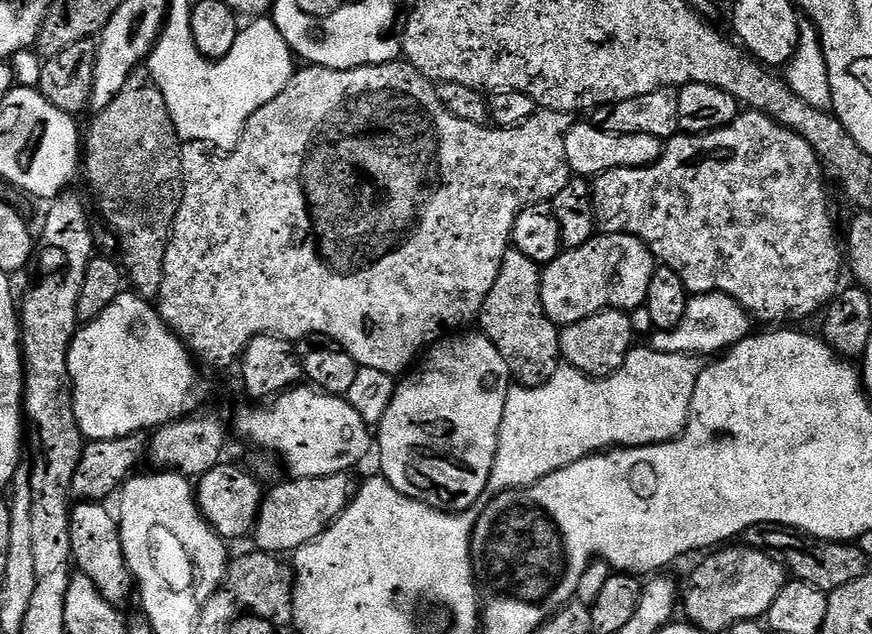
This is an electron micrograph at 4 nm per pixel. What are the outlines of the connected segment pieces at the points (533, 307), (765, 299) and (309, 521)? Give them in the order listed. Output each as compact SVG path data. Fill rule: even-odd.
M515 250L507 252L500 264L498 282L494 282L494 290L486 294L486 302L478 317L479 331L494 342L498 354L502 354L509 377L525 388L542 386L562 367L560 328L550 322L542 306L541 271L541 265L526 258L526 254Z
M751 110L741 111L740 115L736 117L734 122L730 122L730 126L725 128L719 128L713 132L707 132L701 136L690 136L687 134L677 134L672 137L671 140L667 141L663 145L660 157L654 164L648 164L644 168L615 168L614 170L606 170L601 172L599 176L595 177L591 181L592 185L592 201L594 202L594 214L596 215L596 226L601 233L609 232L610 234L630 234L636 236L643 244L647 244L648 249L652 252L653 256L656 257L657 261L663 267L674 270L674 274L678 274L678 278L682 278L684 288L690 294L701 296L702 294L710 294L711 292L721 292L726 294L730 298L737 300L741 306L744 307L744 311L748 313L749 317L753 321L759 322L759 320L765 320L765 325L768 326L780 326L783 320L804 320L807 316L812 316L816 311L823 309L825 306L832 303L832 297L836 295L838 289L841 287L840 284L840 267L843 269L846 264L846 256L842 251L842 236L836 233L836 224L832 221L832 208L828 205L828 188L824 185L826 181L826 169L820 160L814 154L814 150L810 146L810 142L806 142L796 132L791 132L789 128L783 128L781 124L777 124L775 120L770 116L764 116L761 112L754 112Z
M352 472L333 476L288 478L277 482L263 493L260 512L256 515L255 547L261 552L295 554L303 544L317 540L337 520L356 497L358 480Z

